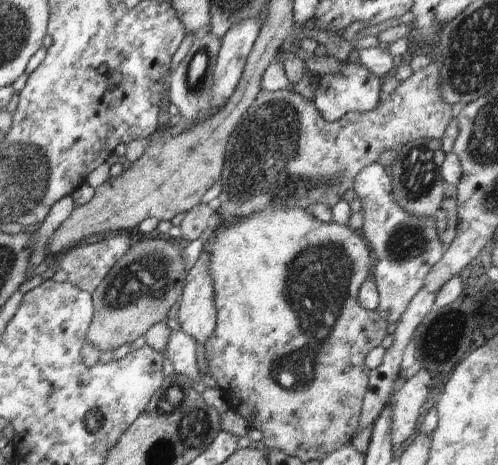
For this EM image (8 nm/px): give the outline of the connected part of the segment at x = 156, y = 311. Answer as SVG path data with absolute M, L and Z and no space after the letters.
M136 235L128 254L118 260L116 266L108 272L108 276L91 295L94 313L92 323L85 335L85 341L96 346L100 352L114 352L120 346L132 344L139 337L144 337L152 326L165 321L171 308L178 303L188 272L178 246L159 237Z

